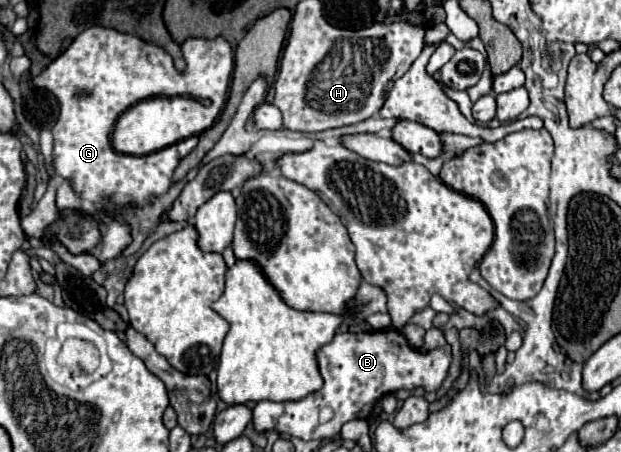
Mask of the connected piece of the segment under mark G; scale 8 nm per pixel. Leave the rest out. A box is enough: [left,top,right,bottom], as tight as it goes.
[33,25,233,207]

